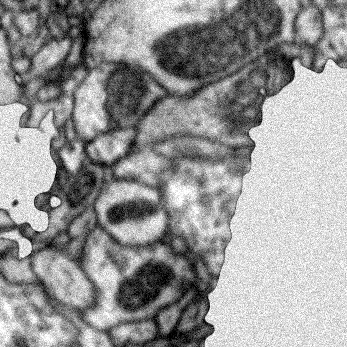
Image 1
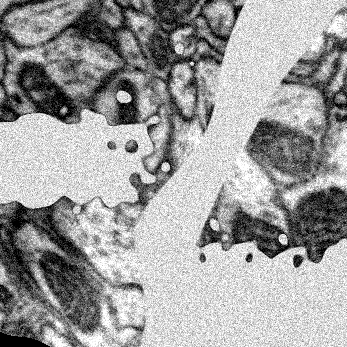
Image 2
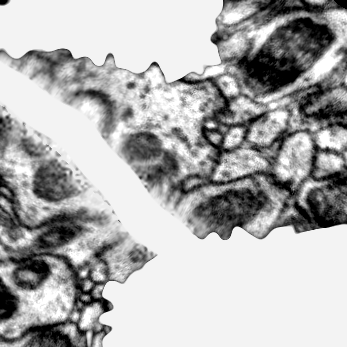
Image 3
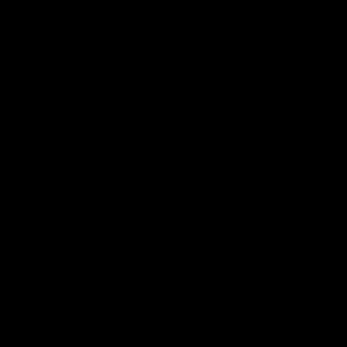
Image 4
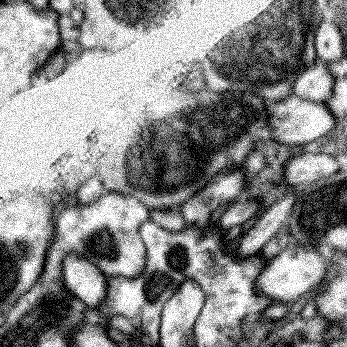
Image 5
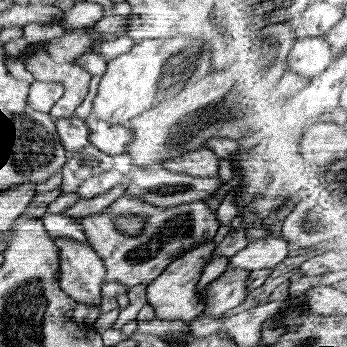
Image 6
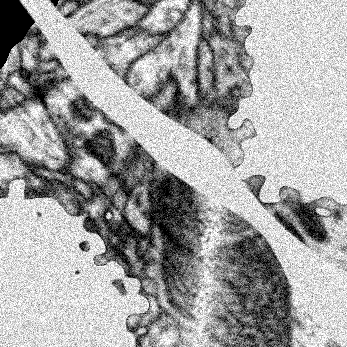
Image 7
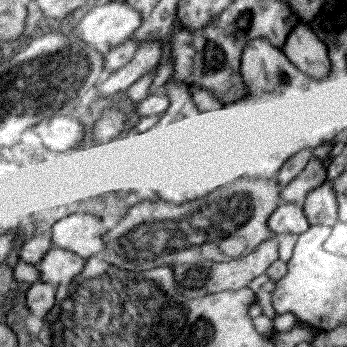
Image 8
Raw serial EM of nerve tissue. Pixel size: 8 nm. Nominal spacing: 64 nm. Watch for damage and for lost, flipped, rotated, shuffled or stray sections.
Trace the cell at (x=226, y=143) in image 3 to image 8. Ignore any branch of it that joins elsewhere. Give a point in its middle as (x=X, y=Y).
(x=152, y=104)

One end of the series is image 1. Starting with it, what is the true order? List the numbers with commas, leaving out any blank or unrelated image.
1, 2, 6, 7, 8, 5, 3

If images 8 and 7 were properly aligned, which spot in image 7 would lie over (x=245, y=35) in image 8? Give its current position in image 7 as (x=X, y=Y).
(x=95, y=115)

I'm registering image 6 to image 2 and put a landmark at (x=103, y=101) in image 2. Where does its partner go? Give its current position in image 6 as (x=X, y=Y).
(x=164, y=207)

